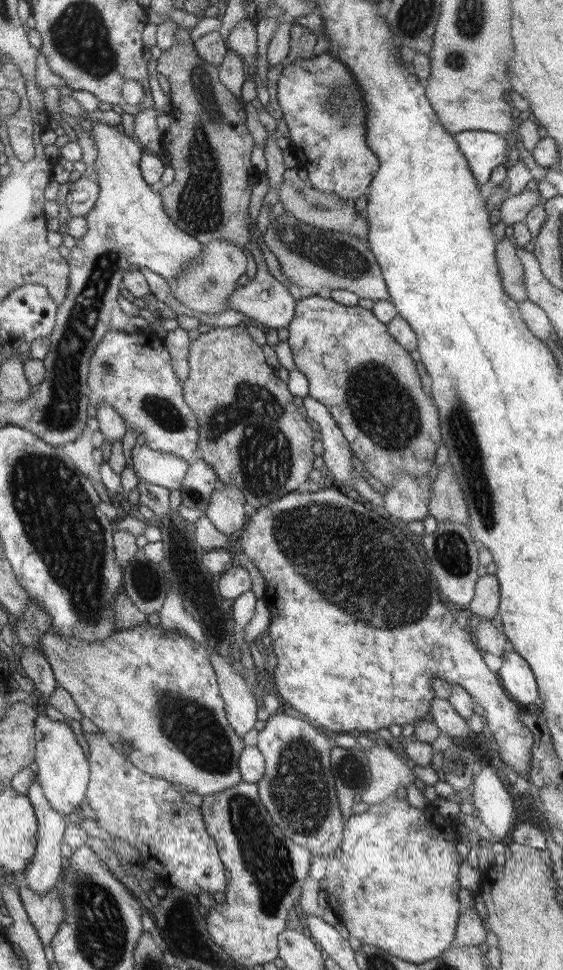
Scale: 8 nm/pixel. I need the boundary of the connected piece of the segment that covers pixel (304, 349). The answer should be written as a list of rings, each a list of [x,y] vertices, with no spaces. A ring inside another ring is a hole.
[[[304,293],[294,302],[294,313],[286,329],[295,369],[308,382],[308,396],[327,409],[348,442],[355,463],[365,466],[373,483],[380,487],[392,486],[398,470],[414,478],[427,474],[434,464],[440,441],[438,412],[434,402],[421,389],[409,352],[390,337],[386,325],[377,322],[370,310],[359,305],[347,307],[331,298]]]

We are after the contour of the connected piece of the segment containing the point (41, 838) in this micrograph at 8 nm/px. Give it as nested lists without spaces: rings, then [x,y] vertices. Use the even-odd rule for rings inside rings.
[[[32,763],[29,767],[33,767],[33,780],[31,780],[31,784],[28,786],[27,798],[30,799],[31,806],[34,807],[34,814],[37,816],[37,845],[34,858],[28,864],[26,870],[21,872],[19,878],[21,883],[27,885],[29,890],[37,894],[43,894],[50,888],[57,886],[61,880],[64,860],[59,853],[59,846],[61,846],[62,842],[66,817],[51,808],[51,805],[43,796],[42,788],[37,784],[37,770],[34,764]]]

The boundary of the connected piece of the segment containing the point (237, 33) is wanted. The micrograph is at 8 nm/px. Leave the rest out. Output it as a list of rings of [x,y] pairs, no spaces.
[[[248,19],[237,23],[228,33],[227,47],[249,64],[248,75],[255,76],[256,30]]]

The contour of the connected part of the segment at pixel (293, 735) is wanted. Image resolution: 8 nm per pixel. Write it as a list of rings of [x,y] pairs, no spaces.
[[[281,713],[269,716],[259,727],[254,746],[264,758],[263,777],[256,782],[258,797],[273,824],[312,856],[326,859],[339,848],[345,821],[330,772],[331,745],[307,720]]]

